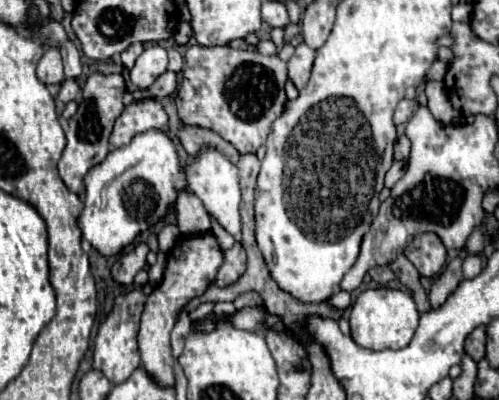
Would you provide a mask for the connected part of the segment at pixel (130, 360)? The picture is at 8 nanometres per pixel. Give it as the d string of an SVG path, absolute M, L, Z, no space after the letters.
M130 290L126 294L116 296L112 312L106 316L106 320L98 328L98 334L94 340L94 368L102 370L112 384L124 382L140 366L136 334L138 334L138 322L144 310L144 302L146 302L146 296L142 290Z

